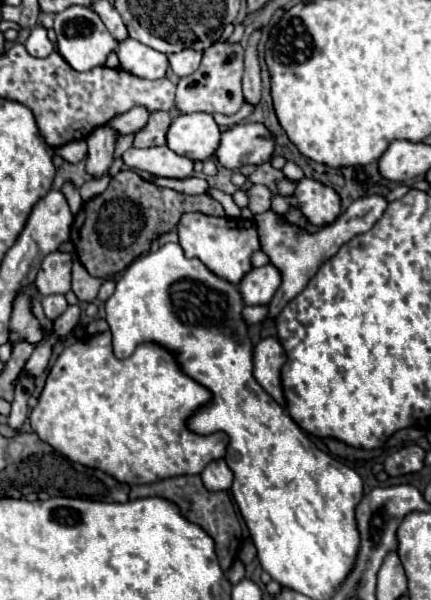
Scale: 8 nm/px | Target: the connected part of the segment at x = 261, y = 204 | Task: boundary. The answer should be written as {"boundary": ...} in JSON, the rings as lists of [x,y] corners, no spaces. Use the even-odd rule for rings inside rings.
{"boundary":[[[252,186],[246,190],[250,196],[248,208],[252,210],[252,214],[262,214],[272,206],[272,192],[266,186]]]}

